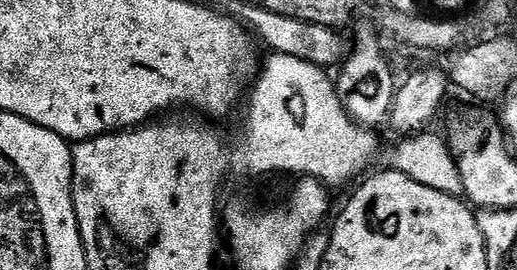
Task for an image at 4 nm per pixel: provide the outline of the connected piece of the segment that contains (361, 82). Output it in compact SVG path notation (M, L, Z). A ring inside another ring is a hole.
M361 28L357 32L357 49L348 53L340 65L341 77L336 77L337 93L347 110L347 114L356 124L377 126L386 123L389 111L393 108L395 80L389 69L389 60L381 53L381 44L377 41L378 33L369 28Z

